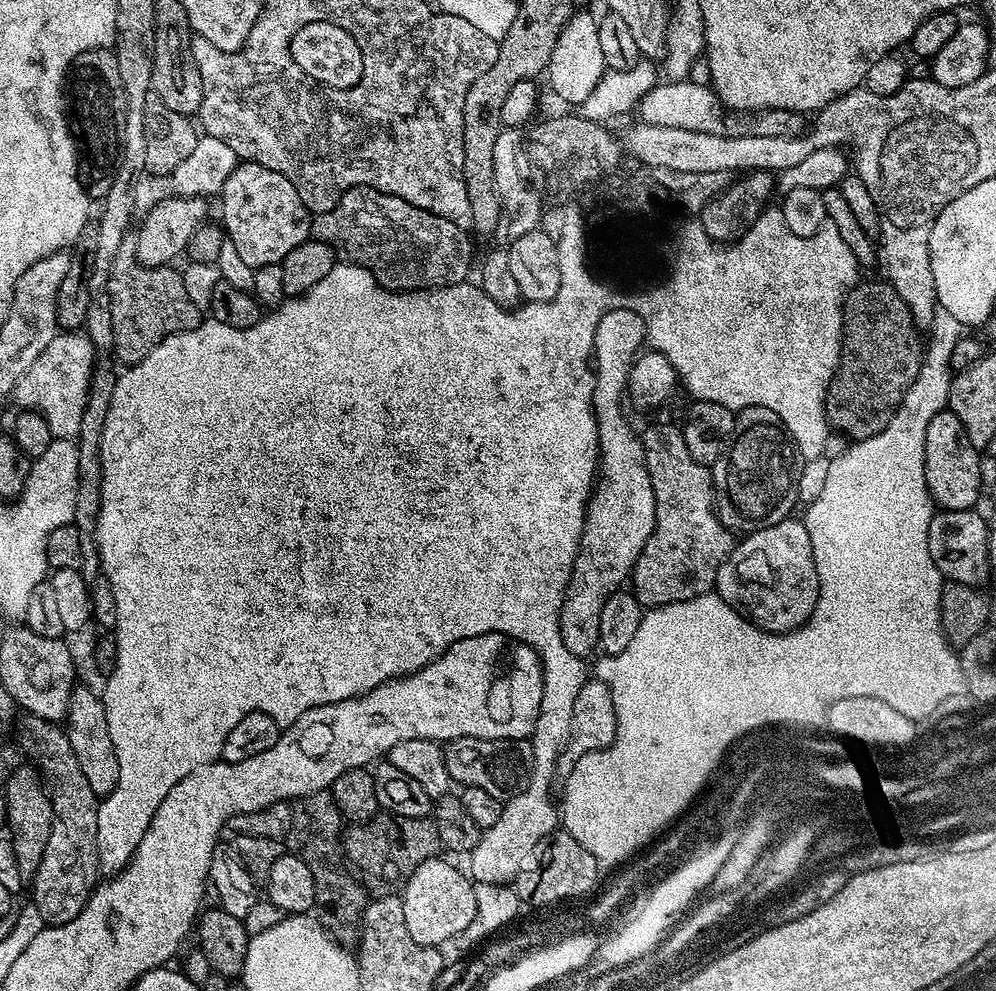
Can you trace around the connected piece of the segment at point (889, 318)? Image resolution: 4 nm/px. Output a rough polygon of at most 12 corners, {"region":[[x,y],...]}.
{"region":[[887,282],[844,301],[829,429],[855,442],[894,418],[926,348]]}

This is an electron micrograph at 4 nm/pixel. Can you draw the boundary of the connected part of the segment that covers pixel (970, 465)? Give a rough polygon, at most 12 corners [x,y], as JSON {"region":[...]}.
{"region":[[958,414],[926,426],[924,465],[937,509],[977,507],[980,456]]}

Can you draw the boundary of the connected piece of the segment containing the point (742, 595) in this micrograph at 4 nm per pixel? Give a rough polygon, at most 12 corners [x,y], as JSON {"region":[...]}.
{"region":[[803,519],[747,533],[715,591],[764,632],[818,602]]}

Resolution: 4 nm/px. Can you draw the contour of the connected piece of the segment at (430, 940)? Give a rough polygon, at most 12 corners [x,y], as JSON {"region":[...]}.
{"region":[[422,862],[402,899],[410,938],[431,948],[476,912],[473,881]]}

